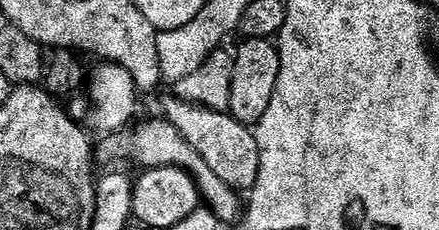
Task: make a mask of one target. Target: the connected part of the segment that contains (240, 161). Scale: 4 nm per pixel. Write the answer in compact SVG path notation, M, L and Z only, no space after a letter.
M171 92L163 95L159 104L167 122L181 132L193 150L225 184L240 192L249 192L255 186L260 172L260 146L250 127L242 125L229 112L189 104Z

